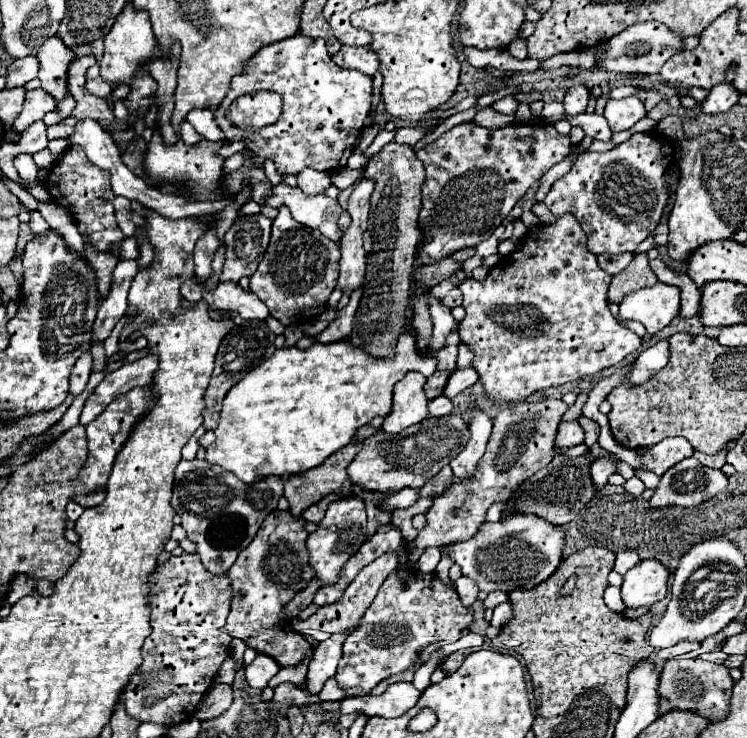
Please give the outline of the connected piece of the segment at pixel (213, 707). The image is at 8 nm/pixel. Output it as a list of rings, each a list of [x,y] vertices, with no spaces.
[[[214,683],[210,687],[210,691],[202,697],[194,717],[198,721],[208,721],[208,719],[222,715],[230,705],[232,705],[232,687]]]

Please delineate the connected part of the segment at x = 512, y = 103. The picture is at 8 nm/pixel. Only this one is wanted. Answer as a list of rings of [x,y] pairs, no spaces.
[[[506,95],[498,101],[494,101],[492,109],[498,113],[504,113],[504,115],[514,115],[518,109],[518,99],[516,99],[516,95]]]

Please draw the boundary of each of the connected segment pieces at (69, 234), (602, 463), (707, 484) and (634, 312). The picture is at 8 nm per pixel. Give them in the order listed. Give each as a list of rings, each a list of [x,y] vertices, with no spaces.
[[[38,203],[38,211],[50,223],[50,227],[66,241],[66,247],[70,251],[74,251],[78,257],[86,259],[84,239],[78,233],[78,227],[76,227],[72,215],[64,207],[58,207],[56,203],[48,203],[48,205],[46,203]]]
[[[596,459],[590,467],[590,473],[592,473],[596,489],[602,489],[606,485],[608,477],[616,473],[616,461],[614,459]]]
[[[694,457],[670,467],[650,499],[652,507],[696,507],[716,493],[724,491],[728,477],[720,469],[702,467]]]
[[[658,281],[654,287],[638,289],[638,291],[632,291],[630,295],[626,295],[620,303],[618,317],[622,321],[632,321],[632,319],[640,321],[650,335],[656,335],[658,331],[662,331],[678,315],[678,311],[680,311],[680,289]]]

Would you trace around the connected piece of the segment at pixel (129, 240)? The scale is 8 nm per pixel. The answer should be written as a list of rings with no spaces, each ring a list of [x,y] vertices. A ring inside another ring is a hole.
[[[126,237],[122,241],[122,255],[120,259],[138,259],[140,251],[138,251],[138,243],[134,243],[134,237]]]

